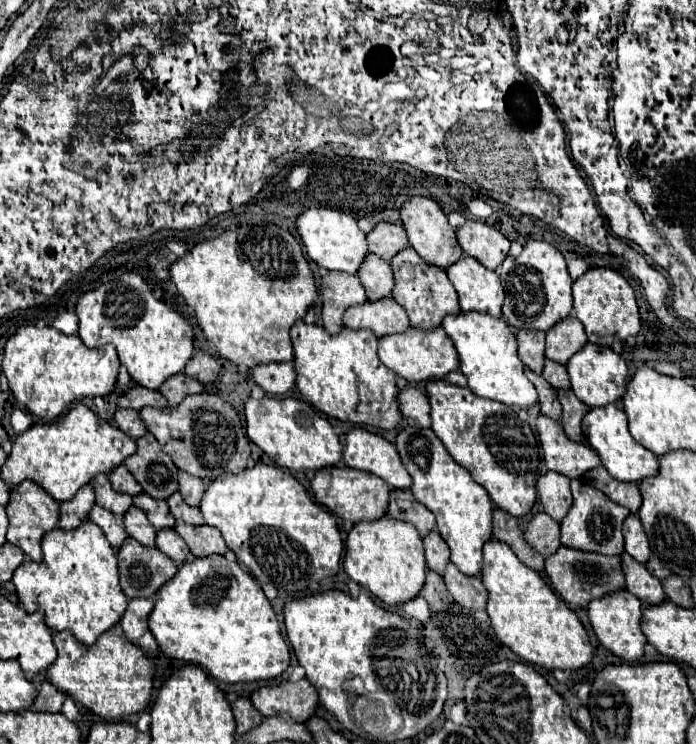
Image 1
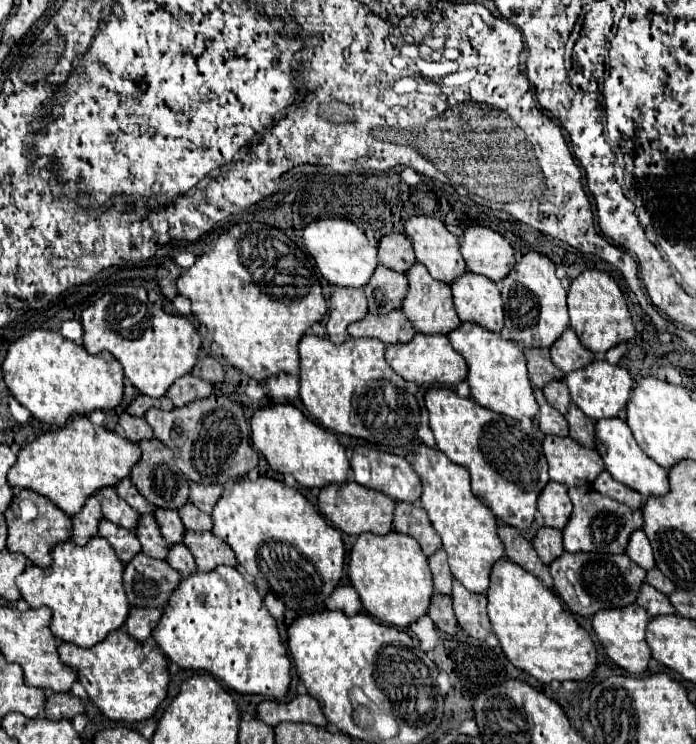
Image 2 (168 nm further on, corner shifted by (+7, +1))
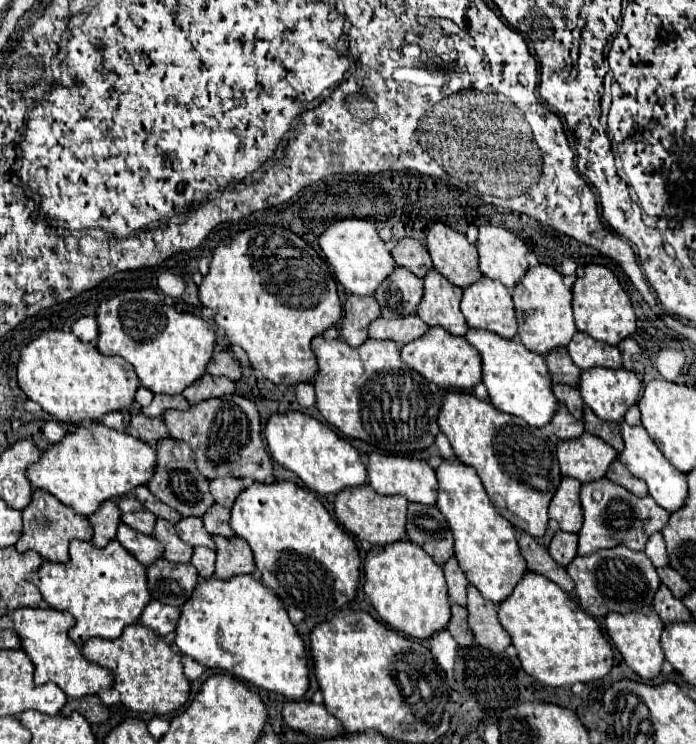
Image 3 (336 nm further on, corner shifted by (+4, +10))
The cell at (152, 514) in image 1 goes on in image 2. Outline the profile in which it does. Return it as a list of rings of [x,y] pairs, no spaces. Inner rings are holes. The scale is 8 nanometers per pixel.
[[[156,507],[154,511],[154,517],[156,517],[156,523],[162,531],[162,535],[166,537],[166,543],[172,545],[172,543],[182,543],[182,533],[184,533],[184,525],[178,517],[178,513],[174,509],[162,509],[162,507]]]

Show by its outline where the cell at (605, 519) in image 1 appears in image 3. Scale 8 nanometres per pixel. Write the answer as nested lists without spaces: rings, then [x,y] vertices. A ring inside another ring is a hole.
[[[603,478],[603,480],[595,480],[595,482],[589,482],[589,484],[583,484],[581,486],[581,504],[583,504],[583,516],[585,516],[585,522],[583,522],[583,528],[579,530],[579,556],[589,556],[597,550],[603,550],[603,548],[615,548],[615,546],[627,546],[635,552],[643,552],[645,550],[645,544],[647,540],[655,534],[655,532],[661,532],[665,526],[667,526],[667,512],[663,512],[663,508],[659,508],[655,504],[655,500],[651,496],[645,496],[645,498],[637,498],[633,496],[627,488]],[[595,490],[601,490],[601,500],[595,500],[593,498],[593,492]]]

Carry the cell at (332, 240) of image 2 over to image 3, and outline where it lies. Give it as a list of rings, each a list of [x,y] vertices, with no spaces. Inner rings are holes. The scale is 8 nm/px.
[[[337,220],[319,238],[319,246],[325,252],[329,264],[335,270],[343,288],[355,296],[373,296],[379,284],[395,270],[395,260],[379,238],[371,220]]]

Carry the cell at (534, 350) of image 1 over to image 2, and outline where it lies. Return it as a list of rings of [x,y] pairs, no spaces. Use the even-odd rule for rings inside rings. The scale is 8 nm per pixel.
[[[526,347],[524,355],[526,355],[526,363],[528,363],[528,375],[530,375],[530,381],[534,387],[542,389],[552,379],[564,379],[564,373],[552,365],[552,361],[548,357],[548,349]]]

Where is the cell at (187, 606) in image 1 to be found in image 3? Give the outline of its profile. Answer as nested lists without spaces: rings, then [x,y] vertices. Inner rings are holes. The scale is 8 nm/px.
[[[235,576],[225,582],[217,578],[201,580],[193,590],[193,596],[181,608],[181,618],[175,632],[179,652],[191,656],[195,662],[207,668],[223,670],[261,690],[281,694],[287,700],[301,700],[309,690],[309,658],[305,652],[305,642],[291,624],[283,602],[279,602],[273,592],[253,576]]]

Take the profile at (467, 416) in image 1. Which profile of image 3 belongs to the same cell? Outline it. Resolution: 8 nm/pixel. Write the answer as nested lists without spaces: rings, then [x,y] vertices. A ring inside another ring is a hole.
[[[449,392],[439,414],[441,432],[449,438],[455,456],[475,468],[495,508],[519,530],[543,536],[549,522],[549,502],[559,488],[561,470],[557,464],[557,436],[553,428],[531,428],[515,416],[499,412],[489,402],[469,392]]]

